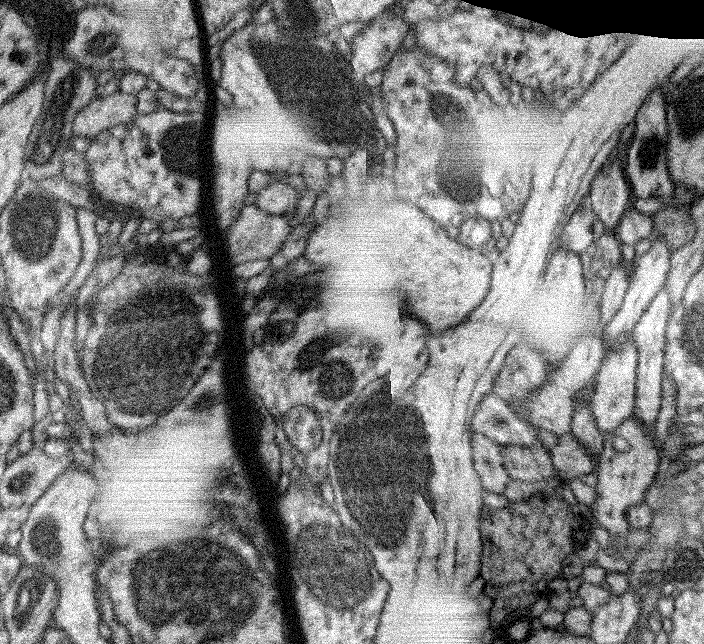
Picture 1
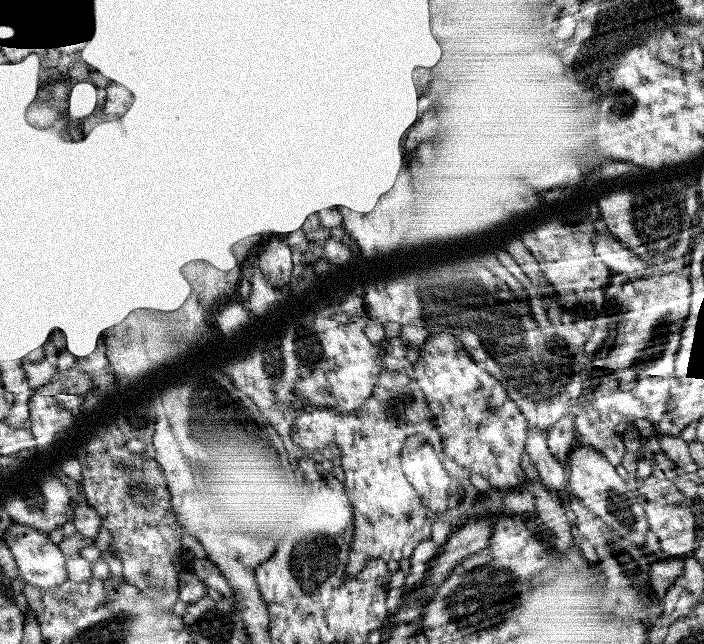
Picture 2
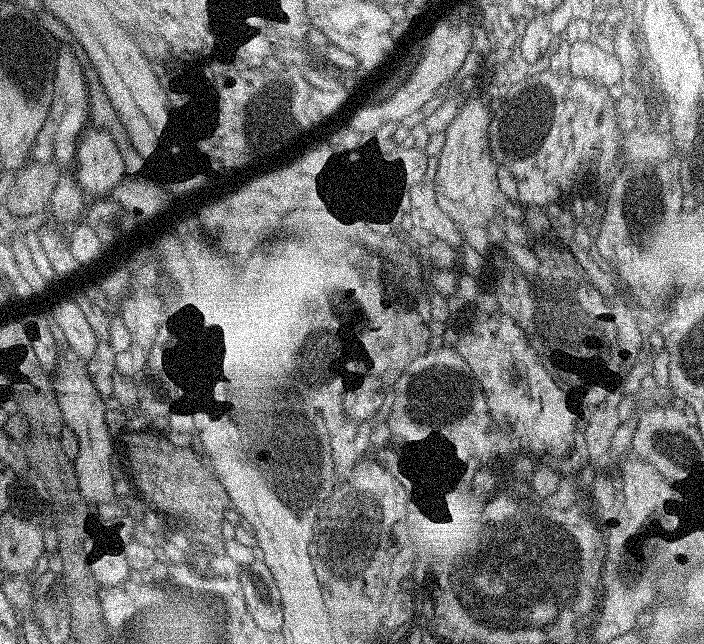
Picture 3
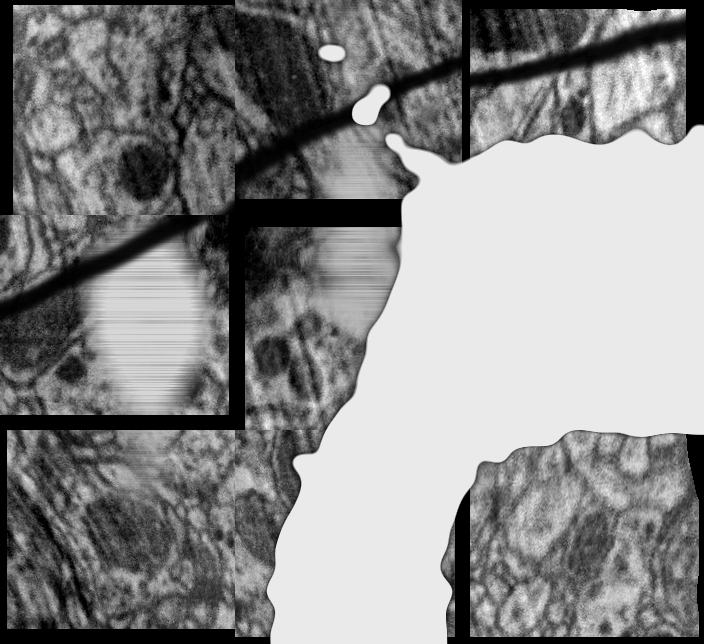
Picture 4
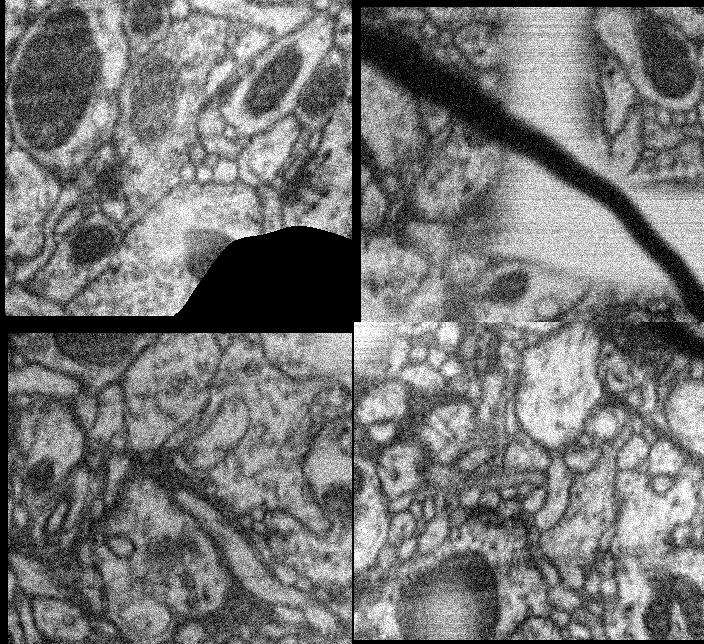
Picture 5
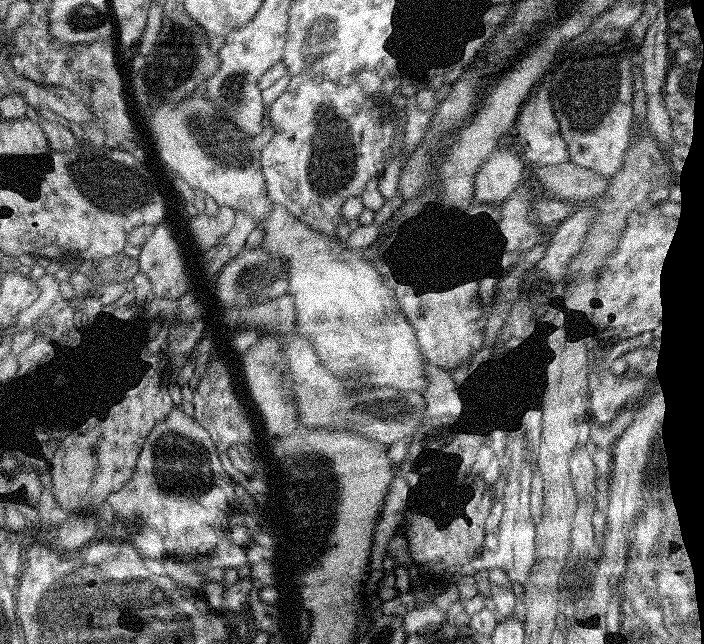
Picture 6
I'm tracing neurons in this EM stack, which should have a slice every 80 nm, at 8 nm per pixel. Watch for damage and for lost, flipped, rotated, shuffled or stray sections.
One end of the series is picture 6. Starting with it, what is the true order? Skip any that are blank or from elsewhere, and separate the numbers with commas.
6, 3, 1, 4, 2, 5

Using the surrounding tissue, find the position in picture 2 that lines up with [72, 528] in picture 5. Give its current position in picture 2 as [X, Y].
[595, 551]

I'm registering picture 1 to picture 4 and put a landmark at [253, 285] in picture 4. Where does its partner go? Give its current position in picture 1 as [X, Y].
[284, 307]

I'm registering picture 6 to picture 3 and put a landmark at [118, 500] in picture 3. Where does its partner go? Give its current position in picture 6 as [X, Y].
[496, 563]

